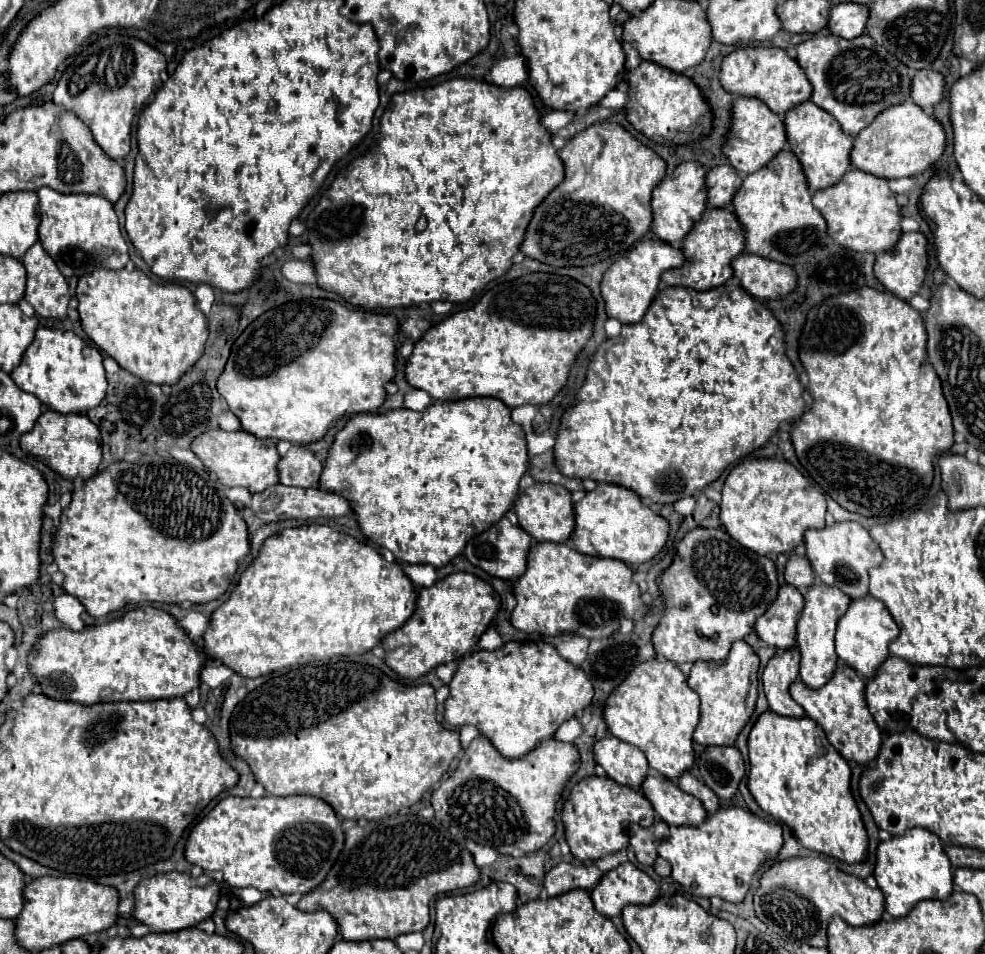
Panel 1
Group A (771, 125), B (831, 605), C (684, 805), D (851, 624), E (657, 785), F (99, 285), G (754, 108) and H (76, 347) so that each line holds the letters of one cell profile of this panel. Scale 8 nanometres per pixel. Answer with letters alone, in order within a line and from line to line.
A G
B
C E
D
F
H

